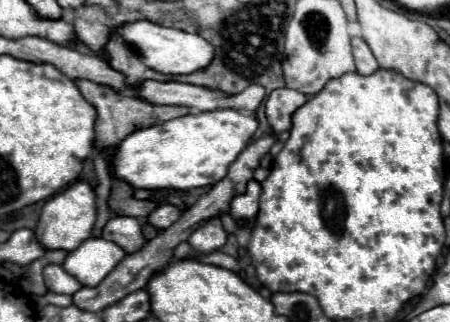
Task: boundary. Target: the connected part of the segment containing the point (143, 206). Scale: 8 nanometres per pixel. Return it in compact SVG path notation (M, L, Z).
M118 181L118 187L112 189L110 209L116 215L146 217L156 207L158 207L158 203L154 203L154 201L138 201L138 199L132 199L132 187L128 183L124 183L124 181Z

